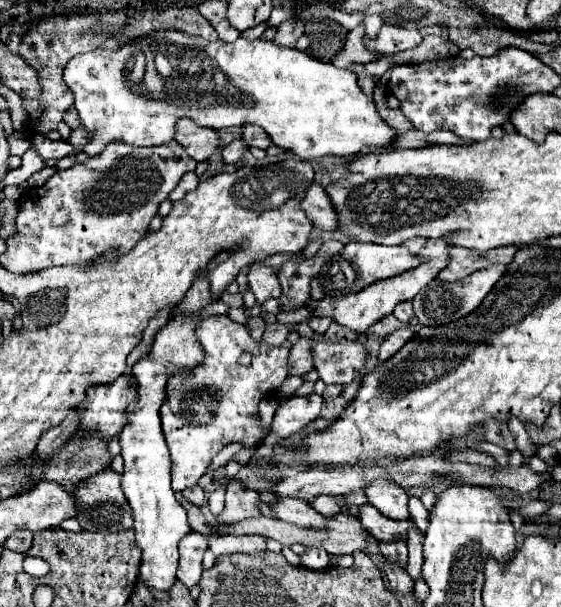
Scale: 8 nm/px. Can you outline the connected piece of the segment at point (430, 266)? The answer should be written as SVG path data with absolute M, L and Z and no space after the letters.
M441 238L439 240L429 240L429 244L419 252L425 262L421 266L417 266L417 270L413 268L405 274L399 274L397 278L387 278L383 282L375 282L373 286L367 286L357 294L349 294L349 296L343 296L343 298L327 298L325 296L323 300L309 300L305 306L313 308L313 316L329 316L333 322L337 322L341 326L347 326L357 334L367 334L369 328L375 322L389 316L399 302L413 300L417 296L417 292L421 288L425 288L431 282L431 278L435 278L443 270L443 266L447 266L447 262L449 262L447 246L449 244Z

